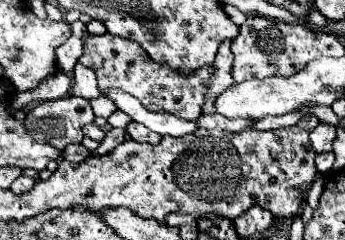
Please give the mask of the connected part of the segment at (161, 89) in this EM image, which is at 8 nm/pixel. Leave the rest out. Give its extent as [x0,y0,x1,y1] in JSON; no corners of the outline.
[79,32,215,120]

